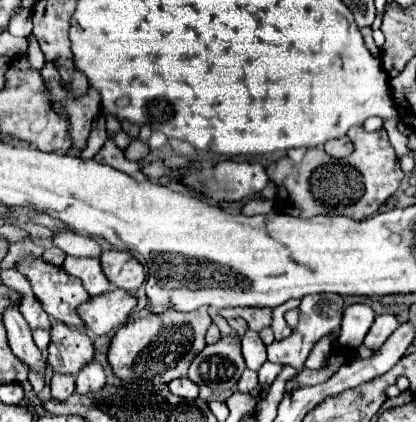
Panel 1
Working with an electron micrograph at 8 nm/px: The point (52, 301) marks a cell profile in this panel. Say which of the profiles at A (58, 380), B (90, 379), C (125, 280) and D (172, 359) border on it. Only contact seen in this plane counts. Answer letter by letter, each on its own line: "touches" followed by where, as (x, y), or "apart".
A: apart
B: apart
C: apart
D: apart

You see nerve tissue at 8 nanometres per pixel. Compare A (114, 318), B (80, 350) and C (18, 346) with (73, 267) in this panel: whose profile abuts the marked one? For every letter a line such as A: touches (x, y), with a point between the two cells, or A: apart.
A: touches (103, 293)
B: apart
C: apart

